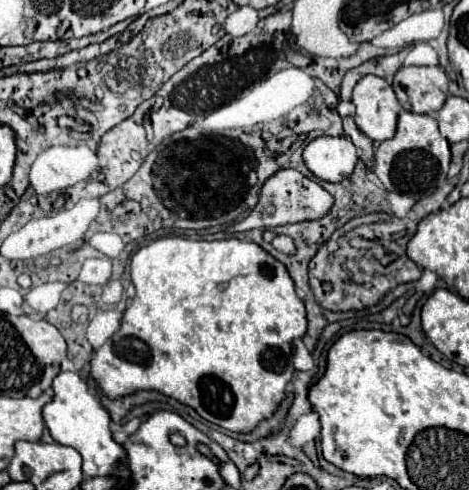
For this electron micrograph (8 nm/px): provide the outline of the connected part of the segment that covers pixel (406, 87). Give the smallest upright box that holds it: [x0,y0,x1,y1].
[393,66,449,114]

